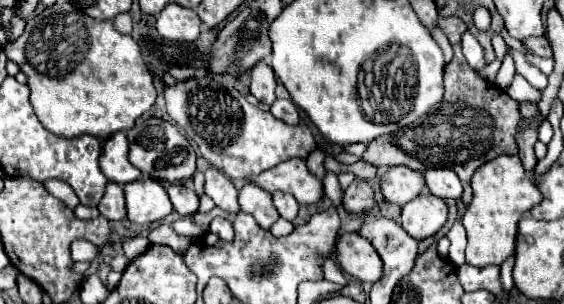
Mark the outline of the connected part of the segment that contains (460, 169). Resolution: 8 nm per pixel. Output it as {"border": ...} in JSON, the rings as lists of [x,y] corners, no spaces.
{"border":[[[440,17],[438,25],[446,33],[450,45],[454,47],[454,59],[444,71],[444,99],[416,125],[402,127],[396,133],[382,135],[368,143],[364,161],[376,165],[378,169],[404,165],[414,171],[426,171],[432,167],[452,169],[464,187],[464,205],[472,199],[470,177],[486,161],[498,155],[514,155],[514,129],[518,125],[518,103],[510,99],[500,87],[480,79],[474,69],[466,63],[460,47],[460,37],[466,31],[466,23],[460,17]]]}

